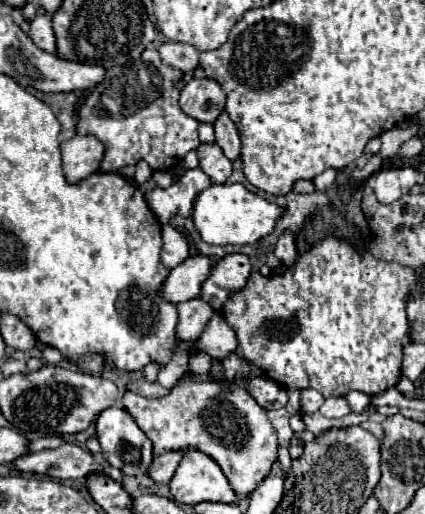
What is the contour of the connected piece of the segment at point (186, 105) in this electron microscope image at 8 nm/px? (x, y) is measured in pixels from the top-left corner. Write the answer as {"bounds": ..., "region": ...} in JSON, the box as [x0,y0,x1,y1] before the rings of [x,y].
{"bounds":[179,78,225,124],"region":[[[193,78],[181,90],[179,106],[187,116],[211,124],[225,110],[225,92],[211,78]]]}

